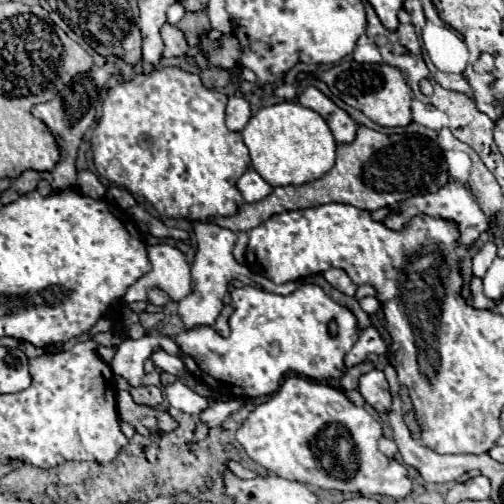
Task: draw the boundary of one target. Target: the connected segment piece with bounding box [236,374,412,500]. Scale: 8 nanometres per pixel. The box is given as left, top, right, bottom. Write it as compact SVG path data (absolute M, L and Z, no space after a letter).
M298 374L286 376L280 390L256 406L236 430L246 454L270 474L340 492L406 498L412 492L408 470L378 450L380 436L382 426L364 408L354 406L342 390Z

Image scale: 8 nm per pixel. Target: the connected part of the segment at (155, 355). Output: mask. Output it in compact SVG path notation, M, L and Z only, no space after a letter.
M154 346L152 354L150 354L150 360L156 368L168 372L168 374L174 374L174 376L184 376L186 370L184 370L184 364L178 356L172 356L168 352L164 352L160 346Z

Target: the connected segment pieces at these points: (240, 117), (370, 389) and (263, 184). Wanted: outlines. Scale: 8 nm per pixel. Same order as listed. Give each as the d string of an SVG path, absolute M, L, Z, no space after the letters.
M232 96L228 100L228 106L226 106L226 126L232 132L242 132L246 122L250 120L250 116L252 116L252 112L250 112L248 100L238 98L238 96Z
M370 370L366 374L360 376L360 384L358 384L360 394L364 396L364 400L376 410L376 412L384 412L390 410L392 404L392 396L388 392L388 382L382 370Z
M250 168L246 174L240 176L238 190L242 192L246 202L258 202L258 200L266 198L272 192L272 186L256 170Z

